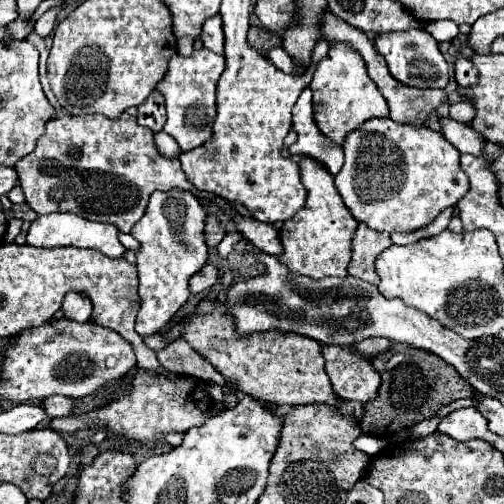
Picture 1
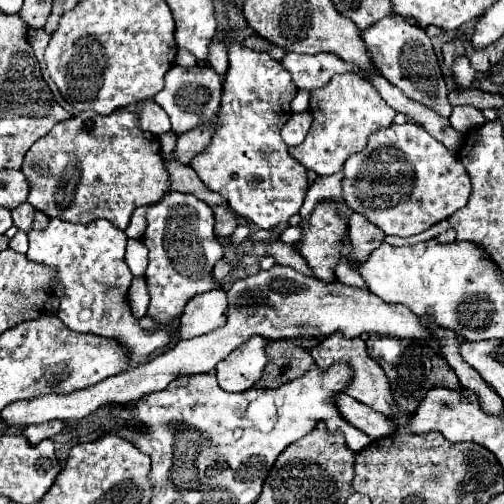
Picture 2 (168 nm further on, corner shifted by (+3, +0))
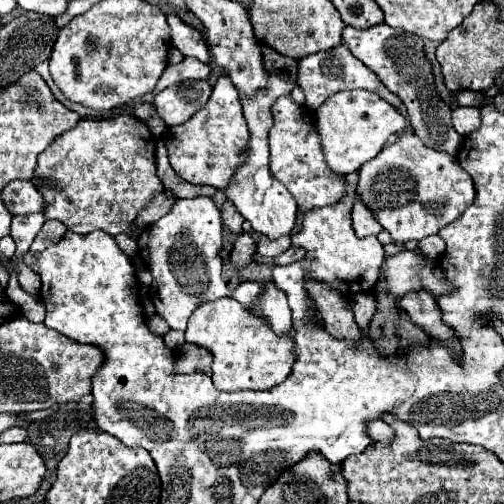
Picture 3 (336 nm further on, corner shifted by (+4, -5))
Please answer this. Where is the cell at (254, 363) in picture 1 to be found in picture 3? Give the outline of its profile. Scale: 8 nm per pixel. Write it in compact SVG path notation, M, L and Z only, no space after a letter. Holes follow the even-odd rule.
M373 420L373 422L369 422L369 436L373 438L373 440L381 440L381 442L391 442L393 438L395 438L395 432L393 432L393 428L389 428L387 426L387 422L383 422L383 420Z

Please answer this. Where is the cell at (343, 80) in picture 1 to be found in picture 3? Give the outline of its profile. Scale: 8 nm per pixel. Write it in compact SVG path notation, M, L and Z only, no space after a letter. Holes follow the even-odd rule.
M369 90L337 92L317 108L317 130L327 164L333 172L343 176L357 172L367 160L375 158L381 152L387 136L401 134L405 126L407 120L397 112L397 108L385 102L377 92Z

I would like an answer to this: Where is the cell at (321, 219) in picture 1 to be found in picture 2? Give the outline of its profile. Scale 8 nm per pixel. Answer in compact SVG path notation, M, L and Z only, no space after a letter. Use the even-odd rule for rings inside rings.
M322 201L310 221L302 225L302 241L294 243L294 249L306 259L316 279L334 281L334 269L342 259L338 245L342 245L342 233L348 233L348 223L334 213L330 201Z

